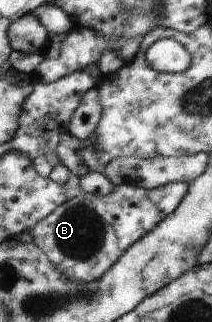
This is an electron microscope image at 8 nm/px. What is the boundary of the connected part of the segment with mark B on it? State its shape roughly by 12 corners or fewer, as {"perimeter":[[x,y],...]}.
{"perimeter":[[187,183],[60,204],[31,237],[70,282],[103,277]]}

